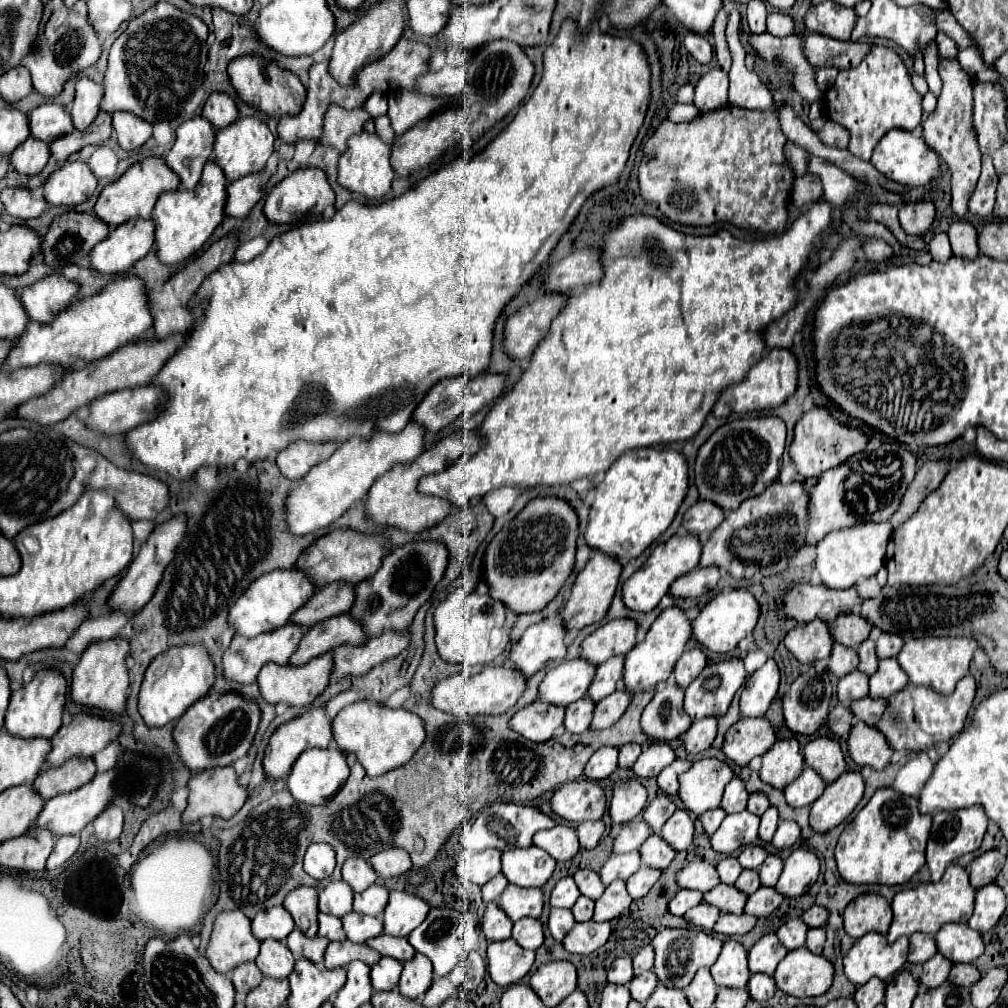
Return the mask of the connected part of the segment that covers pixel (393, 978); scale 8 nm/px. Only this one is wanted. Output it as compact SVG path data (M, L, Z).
M382 956L376 964L372 964L372 986L374 990L392 990L398 986L402 972L402 964L390 956Z

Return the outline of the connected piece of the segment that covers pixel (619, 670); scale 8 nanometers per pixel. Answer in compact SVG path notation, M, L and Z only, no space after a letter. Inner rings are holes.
M624 656L608 658L602 666L598 666L596 678L588 690L590 698L594 702L600 702L604 696L612 694L616 690L618 682L622 680L622 676L624 676Z

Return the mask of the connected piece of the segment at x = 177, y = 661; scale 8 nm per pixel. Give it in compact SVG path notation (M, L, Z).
M200 644L194 646L174 646L152 660L146 670L142 690L140 690L140 714L148 726L164 726L178 720L188 706L198 698L206 696L214 684L214 660L208 650Z

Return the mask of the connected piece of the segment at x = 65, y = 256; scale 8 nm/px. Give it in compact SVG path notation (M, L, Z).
M66 212L54 218L42 244L42 260L52 268L78 264L90 250L102 242L110 226L86 212Z

